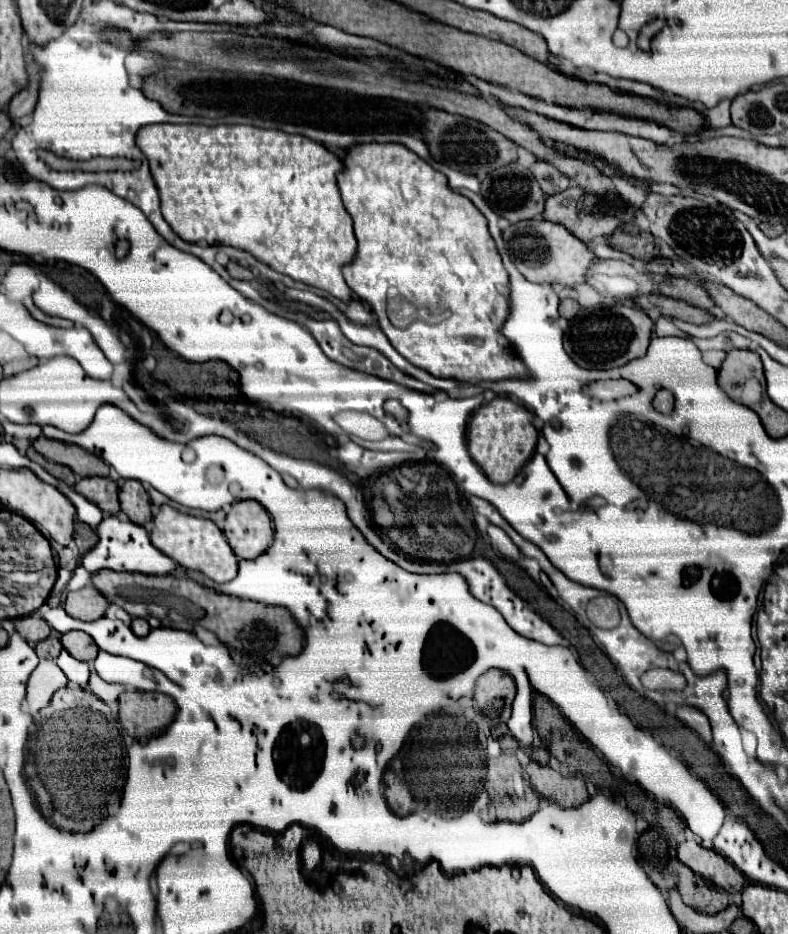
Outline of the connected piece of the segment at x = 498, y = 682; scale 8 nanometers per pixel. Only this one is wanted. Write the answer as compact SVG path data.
M488 669L476 681L474 699L480 711L484 711L496 723L506 723L510 719L514 697L516 697L516 683L508 673L500 669Z

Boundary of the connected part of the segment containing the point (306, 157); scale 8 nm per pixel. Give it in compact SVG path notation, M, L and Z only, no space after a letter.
M158 123L158 125L144 125L140 127L140 131L136 133L136 145L138 149L150 159L150 173L154 177L154 183L158 187L160 193L160 201L162 201L162 215L164 219L170 223L172 231L176 231L176 235L180 235L182 239L190 241L190 243L210 243L210 245L232 245L244 251L250 251L256 259L260 259L262 263L270 265L272 269L290 275L296 281L302 281L306 285L324 289L328 293L332 293L334 297L348 301L350 299L350 287L346 285L340 267L348 261L352 261L354 253L356 253L356 237L352 231L352 219L348 215L348 211L344 211L342 199L340 199L340 191L336 185L336 171L340 171L342 161L338 155L334 155L332 151L328 151L324 145L304 137L304 135L292 135L286 131L278 131L278 129L258 129L252 125L216 125L216 127L208 127L208 125L170 125L170 123Z

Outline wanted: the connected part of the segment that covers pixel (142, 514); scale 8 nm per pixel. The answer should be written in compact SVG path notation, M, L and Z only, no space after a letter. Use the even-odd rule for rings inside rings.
M128 479L120 489L120 507L128 515L130 521L144 525L152 519L150 511L150 497L144 491L142 483L136 479Z

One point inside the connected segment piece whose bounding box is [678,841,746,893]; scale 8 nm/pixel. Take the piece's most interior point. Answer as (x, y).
(705, 862)

